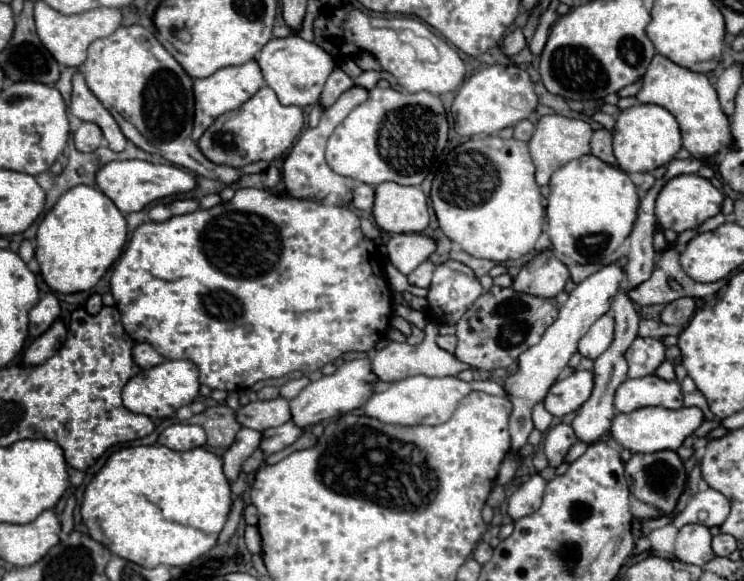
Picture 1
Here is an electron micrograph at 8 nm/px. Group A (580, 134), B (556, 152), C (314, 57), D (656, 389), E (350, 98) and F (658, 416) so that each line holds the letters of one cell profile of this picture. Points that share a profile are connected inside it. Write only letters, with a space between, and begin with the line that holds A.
A B
C
D
E
F

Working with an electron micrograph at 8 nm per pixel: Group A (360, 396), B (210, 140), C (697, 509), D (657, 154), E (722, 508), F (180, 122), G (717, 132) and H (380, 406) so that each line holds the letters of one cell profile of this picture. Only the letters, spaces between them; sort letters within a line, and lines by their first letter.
A
B
C E
D
F
G
H

